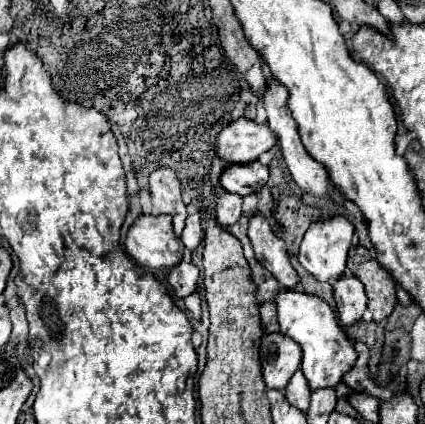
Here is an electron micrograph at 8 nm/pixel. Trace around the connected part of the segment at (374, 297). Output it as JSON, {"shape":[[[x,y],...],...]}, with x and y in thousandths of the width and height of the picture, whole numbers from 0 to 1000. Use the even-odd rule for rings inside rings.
{"shape":[[[831,580],[821,590],[816,632],[854,665],[868,717],[864,726],[878,741],[882,759],[901,759],[934,712],[929,703],[929,670],[915,651],[915,642],[887,618],[878,594],[868,594],[854,580]]]}

